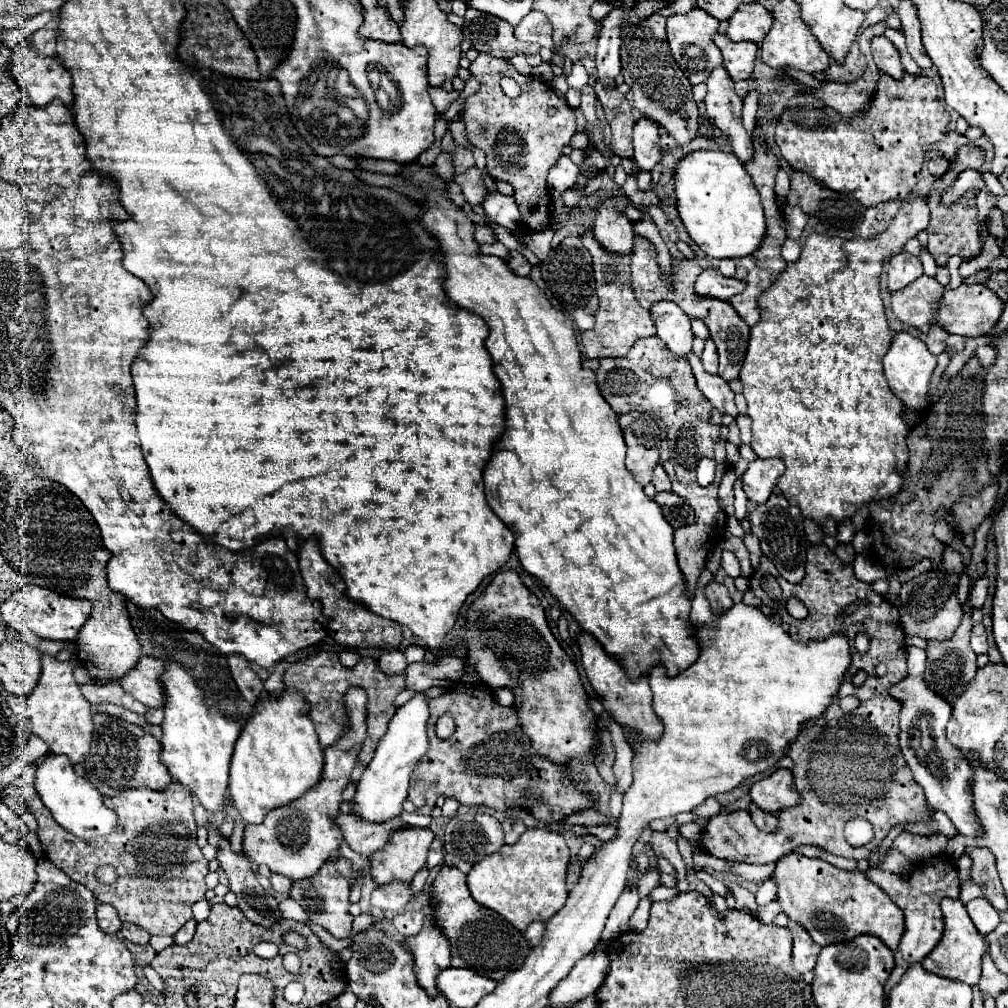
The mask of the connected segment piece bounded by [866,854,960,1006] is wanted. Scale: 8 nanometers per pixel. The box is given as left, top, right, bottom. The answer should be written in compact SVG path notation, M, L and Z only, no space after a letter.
M936 856L932 860L926 860L922 864L918 864L906 878L900 878L892 872L880 870L880 868L868 868L866 876L870 880L874 880L874 884L878 884L888 896L890 900L904 912L904 920L906 920L906 928L902 934L902 940L896 948L896 966L886 982L884 988L884 1006L888 1006L888 994L894 988L894 984L898 984L902 980L902 976L906 974L906 970L920 962L922 958L926 958L930 954L930 950L938 944L942 930L944 930L944 922L942 922L942 910L940 910L940 900L944 896L950 898L958 898L960 894L960 882L956 878L956 868L954 868L954 860L952 858L944 858Z

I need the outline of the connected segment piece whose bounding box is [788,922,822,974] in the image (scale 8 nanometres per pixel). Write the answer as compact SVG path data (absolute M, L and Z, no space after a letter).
M790 922L788 924L788 930L794 936L794 944L792 944L792 964L794 964L796 972L804 974L804 972L808 972L808 970L814 968L816 956L818 956L818 952L822 948L818 944L814 944L812 938L810 938L810 934L802 926L798 926L796 922Z

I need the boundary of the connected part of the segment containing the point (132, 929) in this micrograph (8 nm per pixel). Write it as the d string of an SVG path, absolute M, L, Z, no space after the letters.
M124 922L118 934L122 934L122 938L130 940L132 944L148 944L148 940L150 940L150 934L144 928L138 928L130 922Z

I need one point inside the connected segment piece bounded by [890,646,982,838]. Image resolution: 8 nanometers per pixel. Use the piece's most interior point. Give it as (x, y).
(946, 776)

